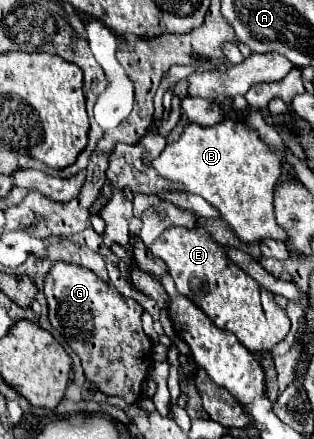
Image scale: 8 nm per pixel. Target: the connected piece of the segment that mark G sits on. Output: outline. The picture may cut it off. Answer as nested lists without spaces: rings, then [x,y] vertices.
[[[55,262],[45,278],[45,298],[49,304],[51,326],[65,338],[65,342],[79,354],[85,376],[107,396],[119,396],[133,404],[141,398],[143,382],[153,364],[153,344],[141,328],[143,308],[133,300],[119,294],[111,284],[103,282],[97,274],[73,262]]]

